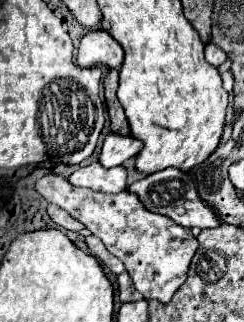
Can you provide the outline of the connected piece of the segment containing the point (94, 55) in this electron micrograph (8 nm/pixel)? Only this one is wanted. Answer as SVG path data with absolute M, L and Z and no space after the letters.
M90 30L80 40L80 46L78 46L78 64L82 68L104 64L108 68L120 70L122 60L124 60L122 46L106 30Z

